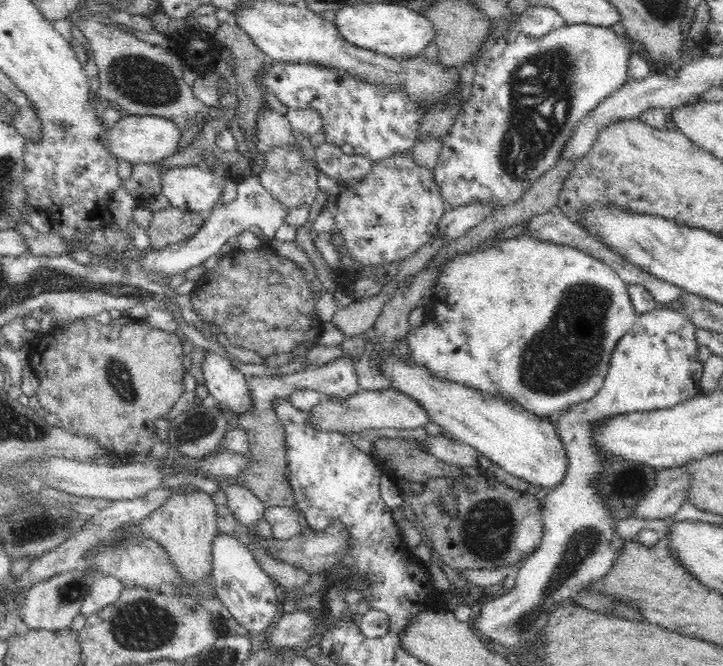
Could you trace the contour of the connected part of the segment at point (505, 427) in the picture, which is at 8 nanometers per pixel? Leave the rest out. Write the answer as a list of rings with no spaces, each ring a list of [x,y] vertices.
[[[374,348],[372,359],[377,362],[379,372],[390,380],[391,390],[417,400],[429,419],[443,428],[449,437],[469,444],[480,455],[530,484],[550,488],[558,487],[564,480],[569,458],[554,418],[539,417],[518,403],[440,378],[410,358],[401,360],[394,353],[382,353]]]

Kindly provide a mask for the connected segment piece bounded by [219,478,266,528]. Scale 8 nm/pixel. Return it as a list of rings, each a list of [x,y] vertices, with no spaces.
[[[226,479],[220,481],[221,489],[228,497],[227,506],[232,510],[234,517],[246,527],[255,526],[265,516],[265,504],[254,493],[241,485],[230,485]]]

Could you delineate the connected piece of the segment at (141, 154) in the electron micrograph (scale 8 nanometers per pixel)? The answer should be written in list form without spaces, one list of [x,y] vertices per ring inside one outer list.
[[[123,115],[113,128],[105,134],[106,147],[116,159],[125,160],[133,164],[156,164],[163,159],[178,153],[182,127],[173,119],[159,116]]]

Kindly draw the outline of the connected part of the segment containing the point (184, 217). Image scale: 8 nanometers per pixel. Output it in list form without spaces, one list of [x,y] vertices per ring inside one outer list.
[[[172,205],[156,210],[148,230],[145,230],[149,236],[149,246],[157,251],[184,242],[202,228],[205,219],[205,214],[183,211]]]

